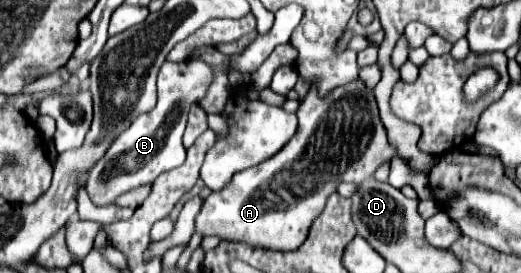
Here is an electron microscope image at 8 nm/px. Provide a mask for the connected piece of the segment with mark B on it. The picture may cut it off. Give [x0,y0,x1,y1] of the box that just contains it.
[86,59,214,205]

